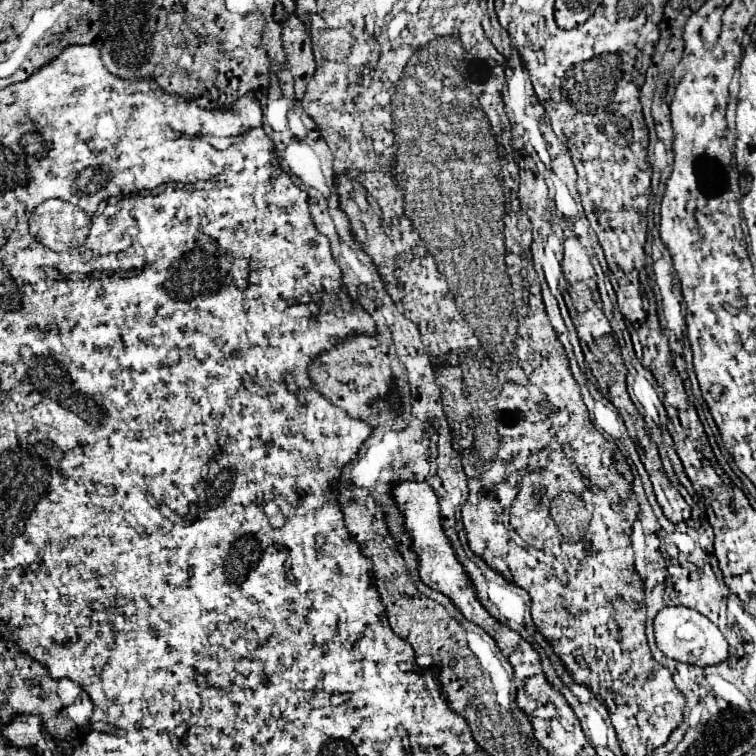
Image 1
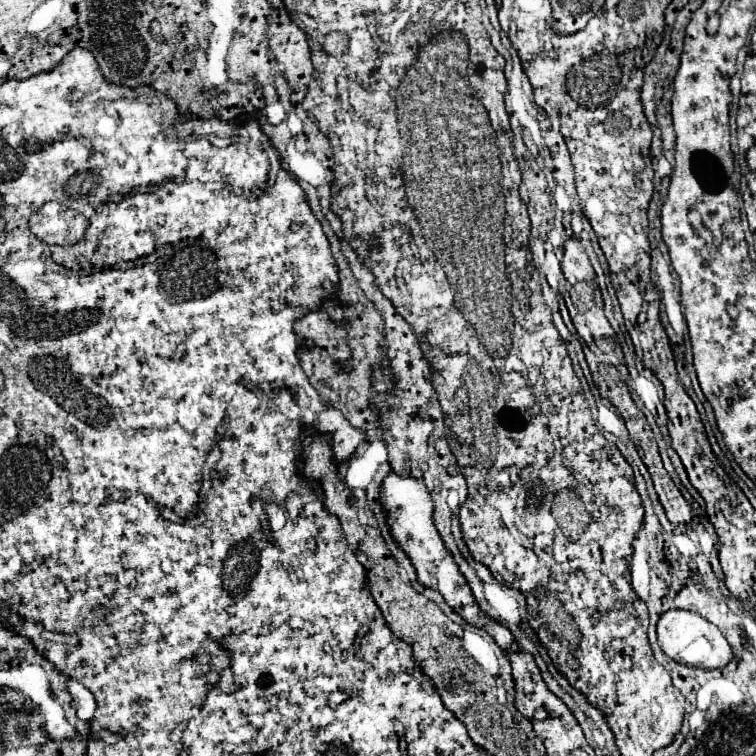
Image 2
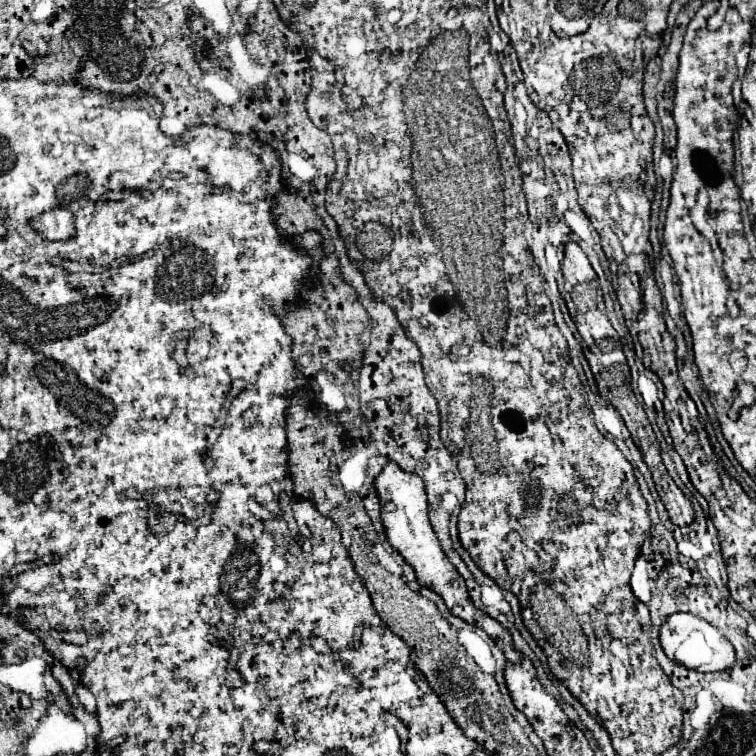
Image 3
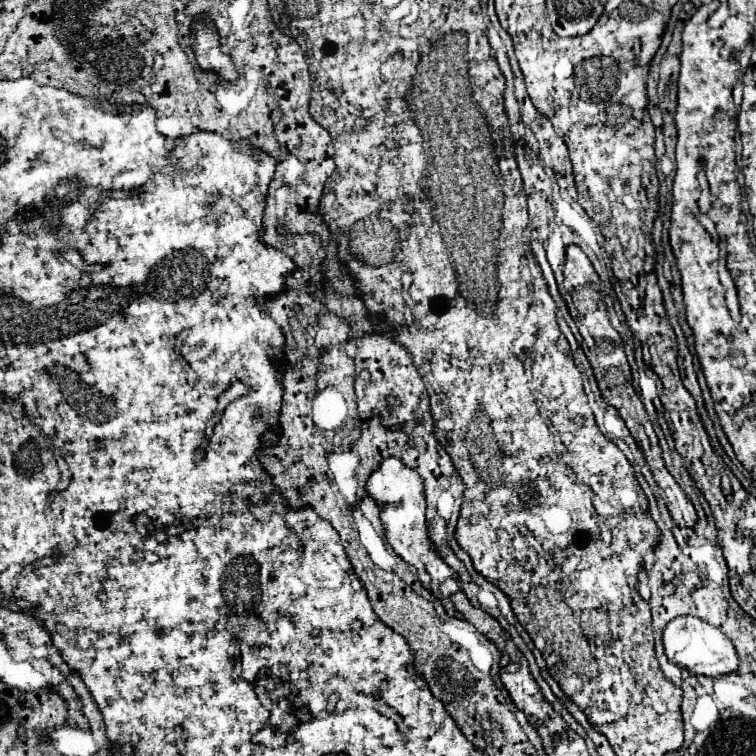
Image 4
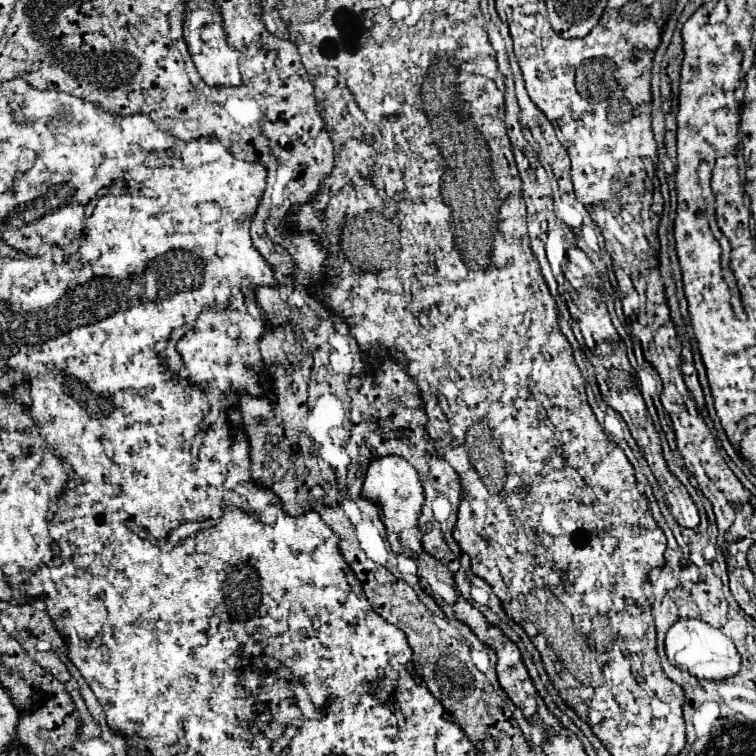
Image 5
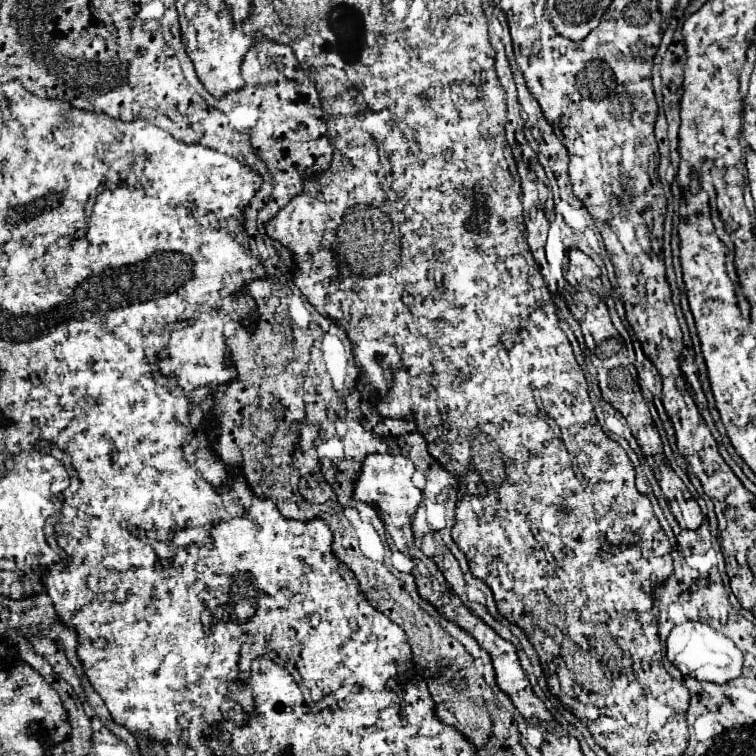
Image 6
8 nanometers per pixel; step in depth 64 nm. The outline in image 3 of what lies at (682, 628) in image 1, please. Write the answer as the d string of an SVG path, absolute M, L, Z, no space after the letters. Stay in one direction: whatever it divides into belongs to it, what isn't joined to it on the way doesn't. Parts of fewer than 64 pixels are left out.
M672 614L660 628L660 644L670 660L676 664L682 664L686 668L692 668L696 672L720 672L728 670L734 664L734 646L726 636L718 632L712 624L706 620L694 616L694 614Z

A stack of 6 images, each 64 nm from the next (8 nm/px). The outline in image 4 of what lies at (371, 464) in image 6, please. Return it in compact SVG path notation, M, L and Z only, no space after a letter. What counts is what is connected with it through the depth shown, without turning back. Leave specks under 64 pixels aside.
M386 458L368 478L366 492L372 500L380 504L380 520L384 526L386 540L394 548L394 552L408 564L418 568L418 578L426 590L438 596L438 586L448 576L456 576L456 572L432 550L432 542L428 540L426 528L426 500L424 500L424 484L416 470L404 466L398 458Z

